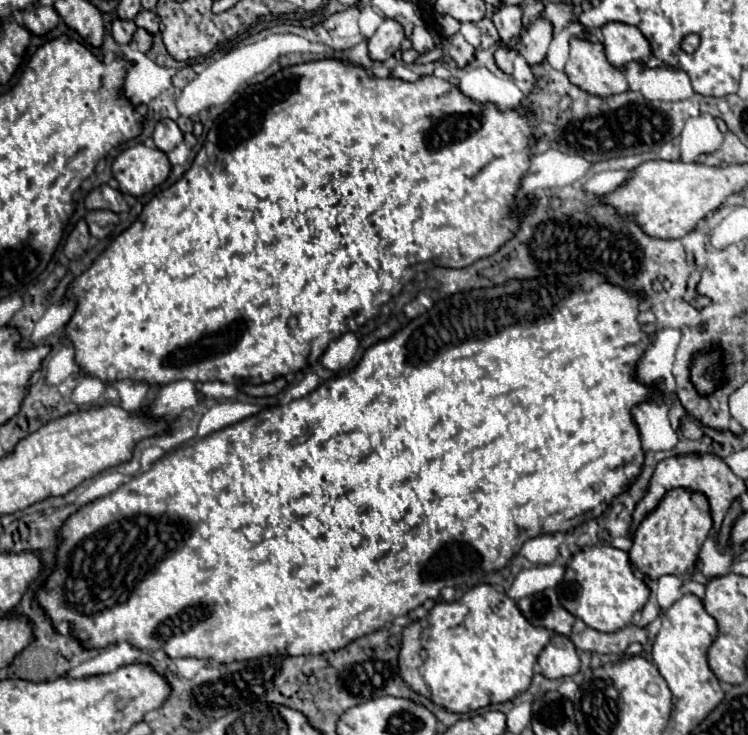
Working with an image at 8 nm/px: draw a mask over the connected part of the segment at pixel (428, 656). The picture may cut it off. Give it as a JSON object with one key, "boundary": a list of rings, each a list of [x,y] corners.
{"boundary":[[[490,584],[470,588],[456,602],[438,602],[424,620],[404,628],[400,672],[408,686],[450,712],[508,702],[522,694],[552,632],[530,624],[516,600]]]}

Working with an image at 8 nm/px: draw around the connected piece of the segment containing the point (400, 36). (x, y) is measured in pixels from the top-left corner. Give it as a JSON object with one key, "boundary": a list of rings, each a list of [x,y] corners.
{"boundary":[[[384,20],[376,34],[368,40],[368,56],[376,62],[384,62],[400,48],[400,42],[404,40],[404,28],[394,20]]]}

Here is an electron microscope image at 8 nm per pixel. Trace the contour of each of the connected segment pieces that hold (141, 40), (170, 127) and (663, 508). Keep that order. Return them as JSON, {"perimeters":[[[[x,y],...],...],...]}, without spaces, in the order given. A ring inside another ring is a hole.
{"perimeters":[[[[138,30],[130,42],[130,48],[136,48],[136,50],[148,54],[152,48],[152,36],[148,36],[148,32],[144,32],[144,30]]],[[[164,118],[164,120],[160,120],[156,124],[152,140],[154,140],[154,144],[156,144],[158,150],[170,152],[176,144],[182,142],[182,132],[180,132],[180,128],[178,128],[178,124],[174,120]]],[[[672,488],[664,494],[658,506],[646,514],[634,532],[630,562],[636,570],[650,578],[660,578],[664,574],[690,574],[694,572],[698,552],[712,528],[712,516],[708,498],[702,492],[692,492],[686,488]]]]}

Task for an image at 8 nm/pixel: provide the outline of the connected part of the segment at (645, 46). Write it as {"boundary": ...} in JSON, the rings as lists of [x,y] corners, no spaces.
{"boundary":[[[610,22],[602,28],[602,34],[608,62],[614,68],[622,68],[628,62],[646,62],[652,58],[650,42],[636,26]]]}

